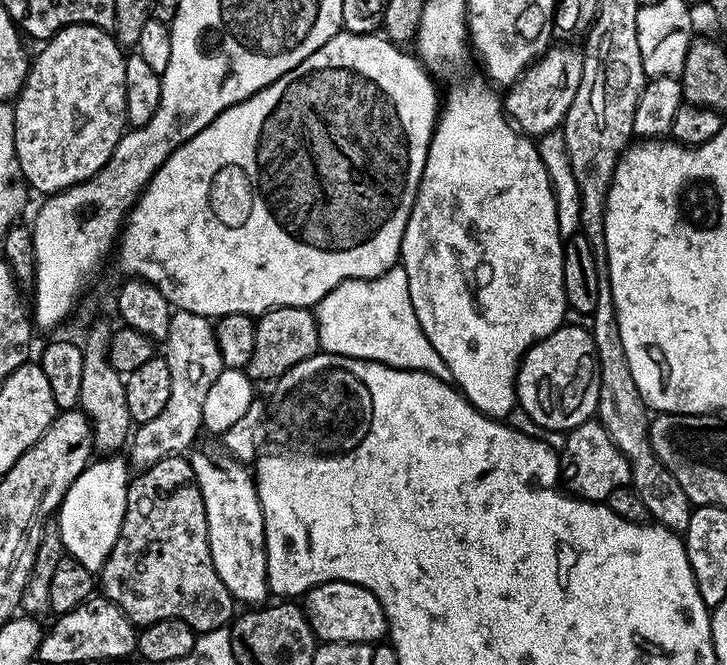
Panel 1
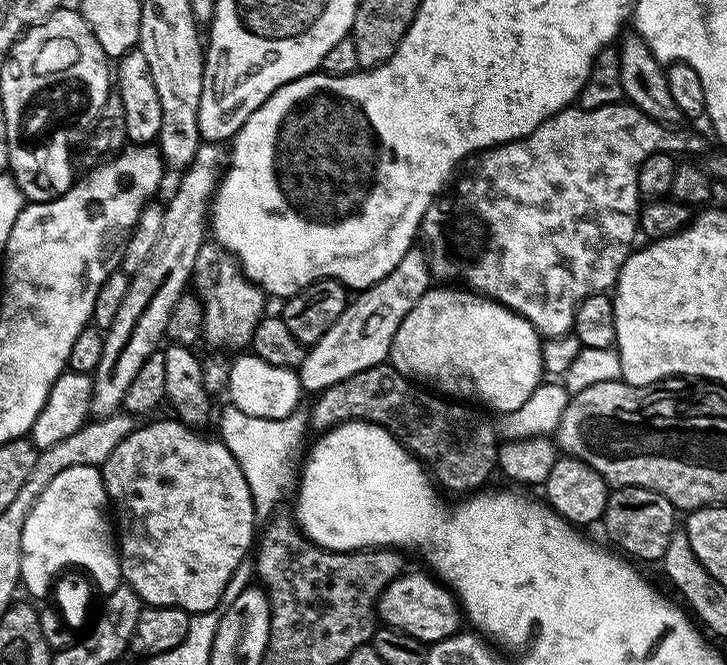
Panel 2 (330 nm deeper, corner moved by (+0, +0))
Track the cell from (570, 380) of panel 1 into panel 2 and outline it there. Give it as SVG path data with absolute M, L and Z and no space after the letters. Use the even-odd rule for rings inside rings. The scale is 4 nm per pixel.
M432 286L422 294L406 318L402 318L402 324L394 334L390 363L409 380L431 386L445 397L468 402L473 396L497 408L500 414L507 414L518 410L545 379L541 345L542 337L536 327L505 304L460 286Z

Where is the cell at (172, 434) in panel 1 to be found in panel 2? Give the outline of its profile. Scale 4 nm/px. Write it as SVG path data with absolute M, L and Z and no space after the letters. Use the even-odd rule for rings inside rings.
M205 242L202 250L198 250L198 262L192 271L190 284L202 302L202 314L204 315L203 343L205 345L208 343L212 348L247 349L252 342L254 326L258 326L258 322L266 314L266 308L264 308L266 294L253 280L246 278L246 274L236 262L236 257L215 242Z

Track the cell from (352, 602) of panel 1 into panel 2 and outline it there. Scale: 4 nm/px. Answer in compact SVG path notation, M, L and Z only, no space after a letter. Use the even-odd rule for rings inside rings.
M405 570L393 578L390 586L386 586L378 598L376 614L383 627L410 634L410 638L418 638L426 646L431 646L461 631L462 613L452 591L435 576L424 572Z

